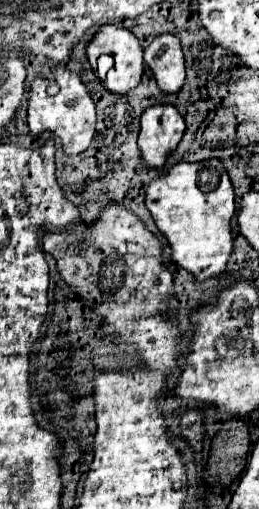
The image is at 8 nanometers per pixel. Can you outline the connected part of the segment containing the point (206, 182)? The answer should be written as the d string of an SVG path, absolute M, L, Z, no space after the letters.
M215 158L203 162L179 162L147 188L145 206L159 232L171 246L171 260L193 274L195 282L215 278L227 268L233 254L231 218L235 214L235 194L227 172Z

